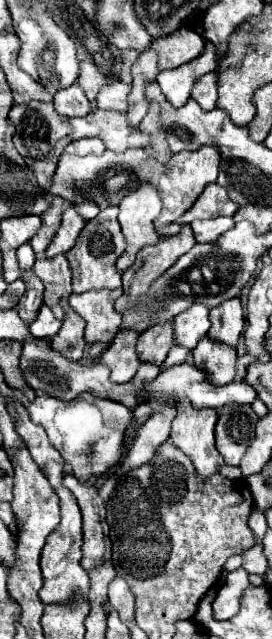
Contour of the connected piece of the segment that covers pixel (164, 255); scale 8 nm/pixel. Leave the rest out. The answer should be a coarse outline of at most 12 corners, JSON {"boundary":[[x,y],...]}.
{"boundary":[[190,224],[144,246],[122,274],[122,312],[194,246]]}

